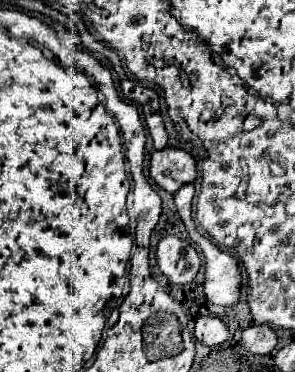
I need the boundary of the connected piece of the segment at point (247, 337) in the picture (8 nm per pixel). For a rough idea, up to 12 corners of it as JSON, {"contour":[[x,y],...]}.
{"contour":[[250,326],[242,344],[252,354],[270,354],[278,338],[270,326]]}

